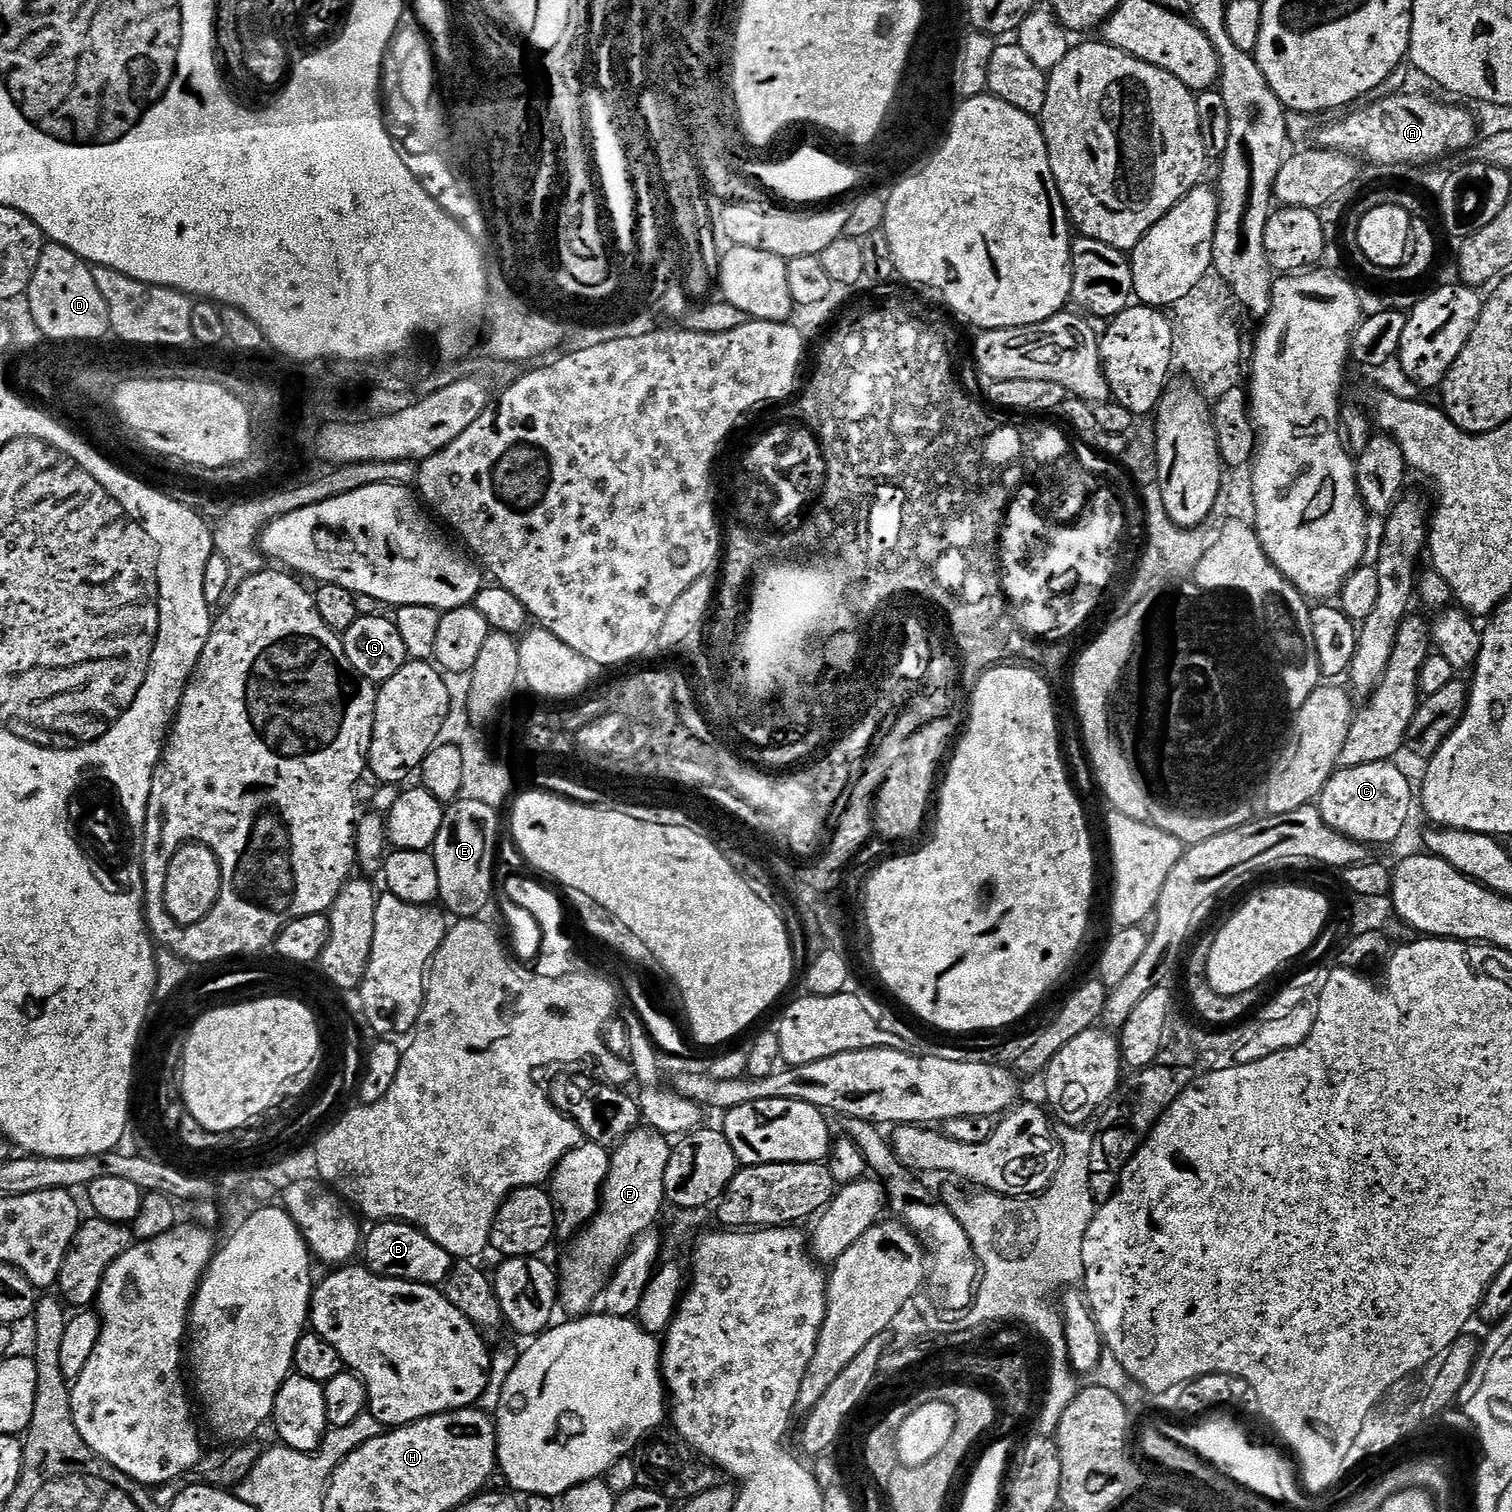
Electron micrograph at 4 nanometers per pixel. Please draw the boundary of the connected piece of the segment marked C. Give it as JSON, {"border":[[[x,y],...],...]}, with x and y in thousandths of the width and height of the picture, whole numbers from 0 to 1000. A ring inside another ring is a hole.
{"border":[[[912,503],[905,505],[899,505],[895,508],[886,508],[882,511],[880,515],[872,527],[872,534],[874,541],[882,549],[885,549],[894,556],[899,556],[900,558],[909,560],[909,558],[918,558],[923,556],[929,550],[931,545],[931,539],[934,537],[935,532],[935,519],[931,517],[931,513],[923,506],[923,504]]]}

